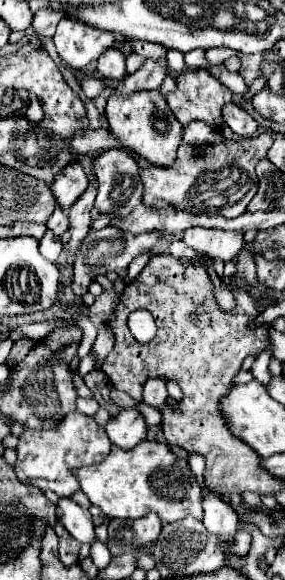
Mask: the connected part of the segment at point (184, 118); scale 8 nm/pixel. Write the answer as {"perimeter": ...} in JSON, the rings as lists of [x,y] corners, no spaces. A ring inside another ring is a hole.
{"perimeter":[[[206,69],[182,73],[176,77],[176,83],[178,89],[168,93],[166,101],[182,127],[188,127],[192,121],[222,127],[222,107],[232,101],[232,91]]]}

